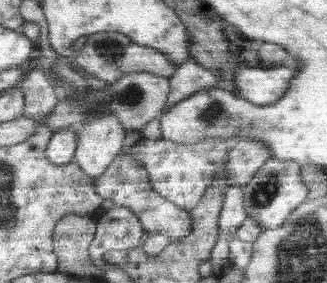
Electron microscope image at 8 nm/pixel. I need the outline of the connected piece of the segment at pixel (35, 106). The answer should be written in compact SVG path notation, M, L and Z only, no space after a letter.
M36 67L22 83L26 102L25 116L34 120L48 120L48 116L62 101L44 68Z

